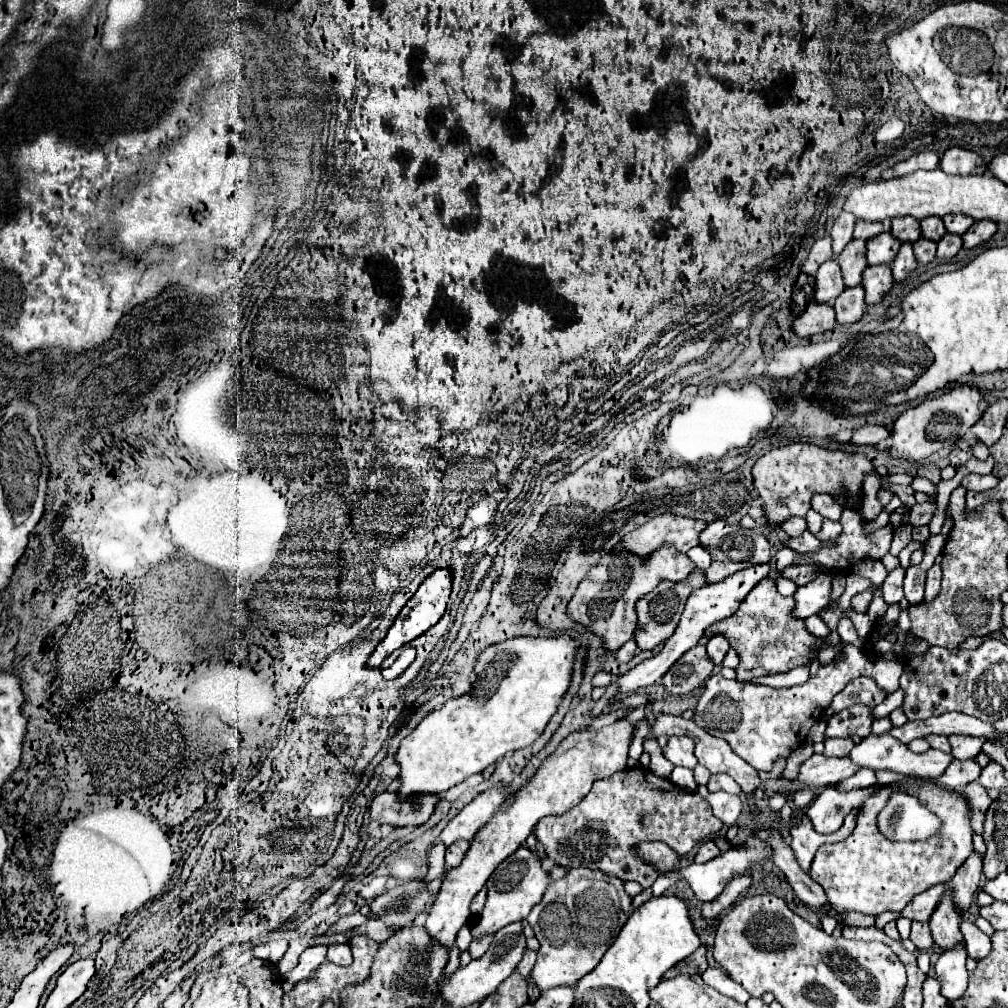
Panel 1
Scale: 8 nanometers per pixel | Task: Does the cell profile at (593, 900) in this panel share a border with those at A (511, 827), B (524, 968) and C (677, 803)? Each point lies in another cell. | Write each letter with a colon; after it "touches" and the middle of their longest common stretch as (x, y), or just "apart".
A: apart
B: touches (534, 963)
C: touches (597, 869)

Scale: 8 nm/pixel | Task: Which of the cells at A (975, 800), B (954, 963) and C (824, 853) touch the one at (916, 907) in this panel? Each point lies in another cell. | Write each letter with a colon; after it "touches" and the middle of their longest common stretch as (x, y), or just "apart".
A: apart
B: apart
C: touches (920, 892)

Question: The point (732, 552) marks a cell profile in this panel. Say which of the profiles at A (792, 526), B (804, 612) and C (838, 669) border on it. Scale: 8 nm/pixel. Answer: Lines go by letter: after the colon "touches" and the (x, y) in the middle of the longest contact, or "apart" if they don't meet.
A: apart
B: apart
C: apart

